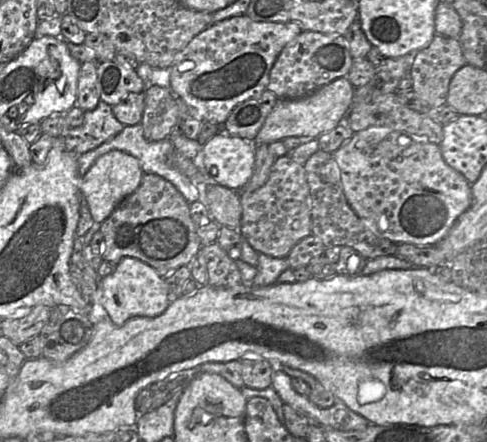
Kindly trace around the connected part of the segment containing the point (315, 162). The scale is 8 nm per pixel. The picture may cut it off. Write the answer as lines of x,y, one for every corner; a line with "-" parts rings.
319,149
307,160
304,169
312,200
311,235
318,237
325,248
348,246
368,260
395,254
398,244
376,236
350,207
344,195
340,173
332,153

